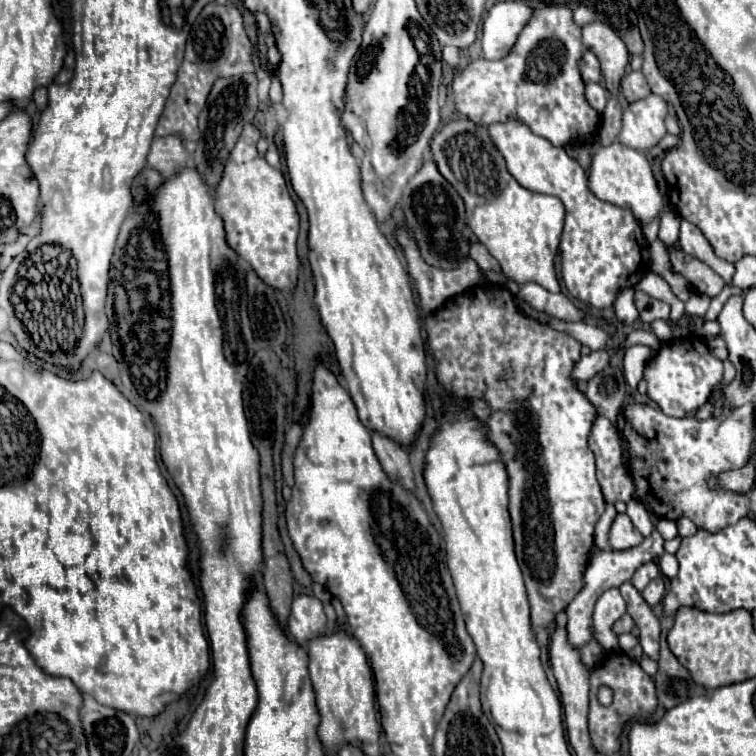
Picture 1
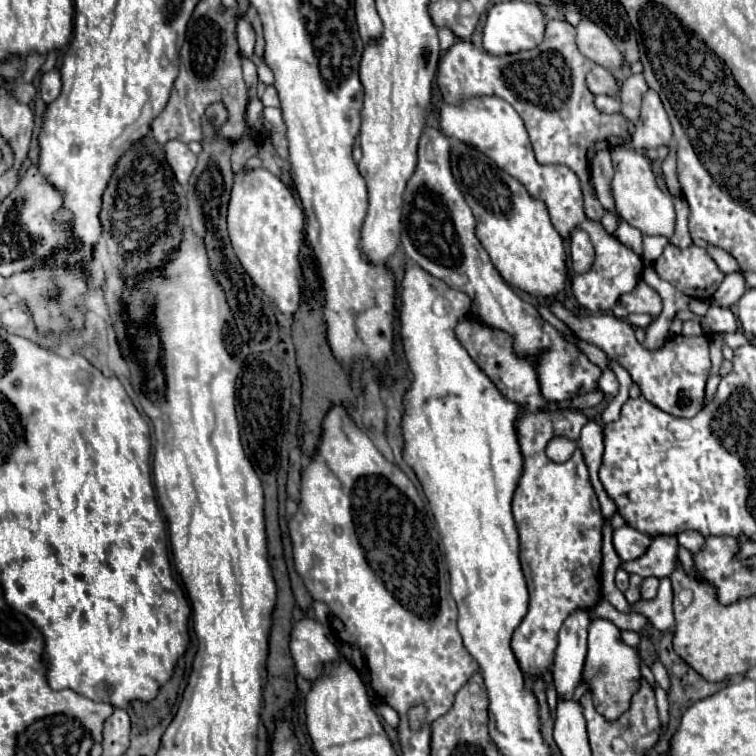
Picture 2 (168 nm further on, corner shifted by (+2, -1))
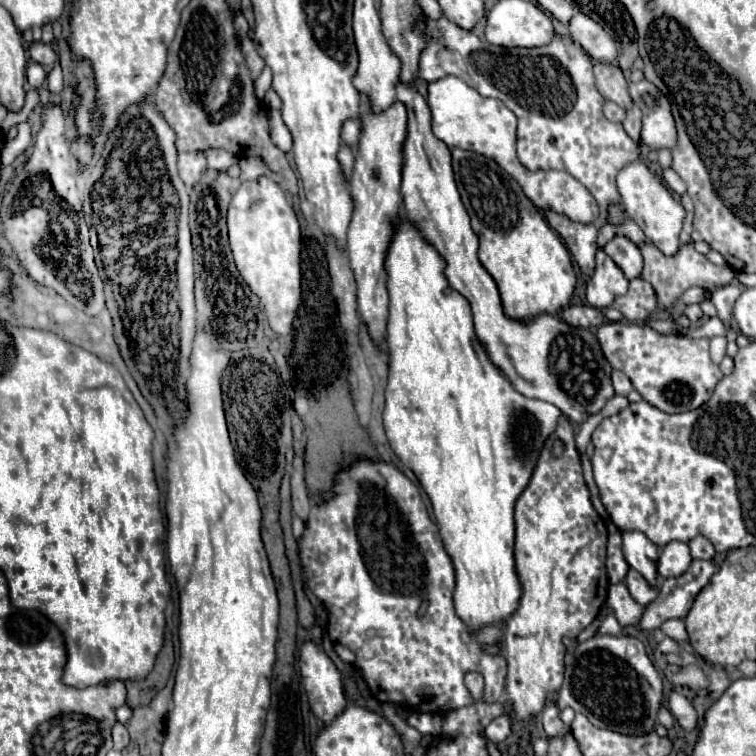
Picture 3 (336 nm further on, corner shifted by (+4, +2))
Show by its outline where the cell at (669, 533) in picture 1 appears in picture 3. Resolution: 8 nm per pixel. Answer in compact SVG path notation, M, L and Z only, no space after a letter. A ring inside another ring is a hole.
M693 559L691 567L683 575L669 577L665 585L661 585L657 599L645 607L639 619L639 627L645 631L653 631L667 619L673 617L683 619L697 593L709 583L711 575L717 569L719 565L713 559L709 561Z

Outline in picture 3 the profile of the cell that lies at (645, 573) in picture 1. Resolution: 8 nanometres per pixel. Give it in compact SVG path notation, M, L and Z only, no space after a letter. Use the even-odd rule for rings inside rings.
M617 583L609 587L609 595L607 595L607 605L613 609L615 617L619 619L619 623L623 627L627 625L637 625L639 617L643 613L643 605L639 605L625 583Z

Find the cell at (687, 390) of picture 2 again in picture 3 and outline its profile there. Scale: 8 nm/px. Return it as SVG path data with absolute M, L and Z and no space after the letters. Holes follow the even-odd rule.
M603 323L595 337L611 363L623 371L635 391L653 407L665 413L683 413L709 401L715 385L723 377L709 357L709 339L691 339L683 335L659 335L637 323Z

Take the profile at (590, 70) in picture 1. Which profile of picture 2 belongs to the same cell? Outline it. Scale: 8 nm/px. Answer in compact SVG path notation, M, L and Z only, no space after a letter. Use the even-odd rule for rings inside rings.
M593 66L593 70L587 74L587 86L593 94L617 96L617 92L619 92L615 76L603 66Z

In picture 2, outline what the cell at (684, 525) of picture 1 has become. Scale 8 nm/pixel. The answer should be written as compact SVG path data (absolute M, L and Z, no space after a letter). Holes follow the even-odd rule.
M681 532L677 538L679 538L679 544L687 548L691 554L701 552L701 548L705 546L705 538L699 532Z

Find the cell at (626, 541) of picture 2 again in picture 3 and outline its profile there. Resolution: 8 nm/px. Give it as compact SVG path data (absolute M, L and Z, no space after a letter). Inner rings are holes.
M621 531L625 561L639 571L651 585L657 583L655 557L659 557L657 547L641 531Z

